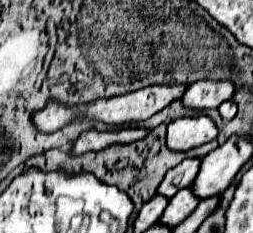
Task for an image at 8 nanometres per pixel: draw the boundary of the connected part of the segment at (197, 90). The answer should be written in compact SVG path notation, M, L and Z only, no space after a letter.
M197 81L187 87L183 95L183 105L191 109L211 109L219 107L235 95L233 81Z

